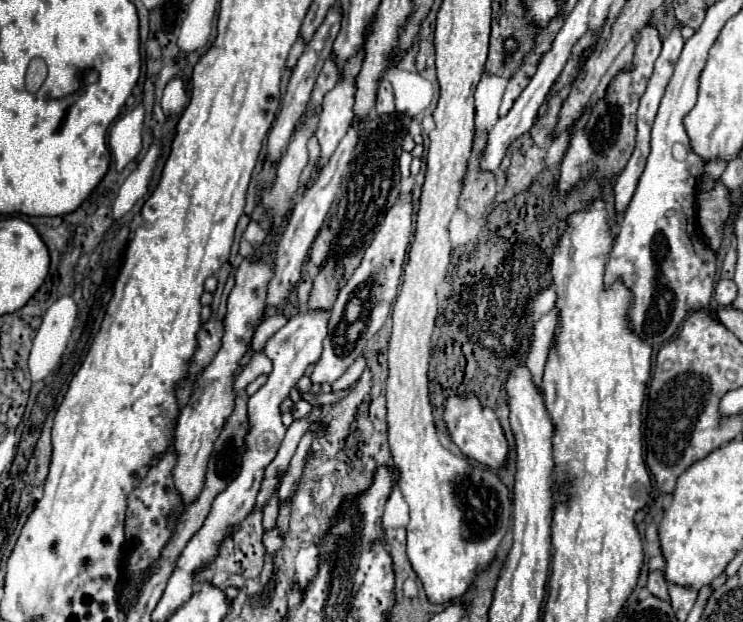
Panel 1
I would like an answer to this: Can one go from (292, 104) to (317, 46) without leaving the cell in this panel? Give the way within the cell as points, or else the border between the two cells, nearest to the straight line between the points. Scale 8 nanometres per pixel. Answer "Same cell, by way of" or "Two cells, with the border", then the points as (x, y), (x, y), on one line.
Same cell, by way of (289, 101), (310, 47)

